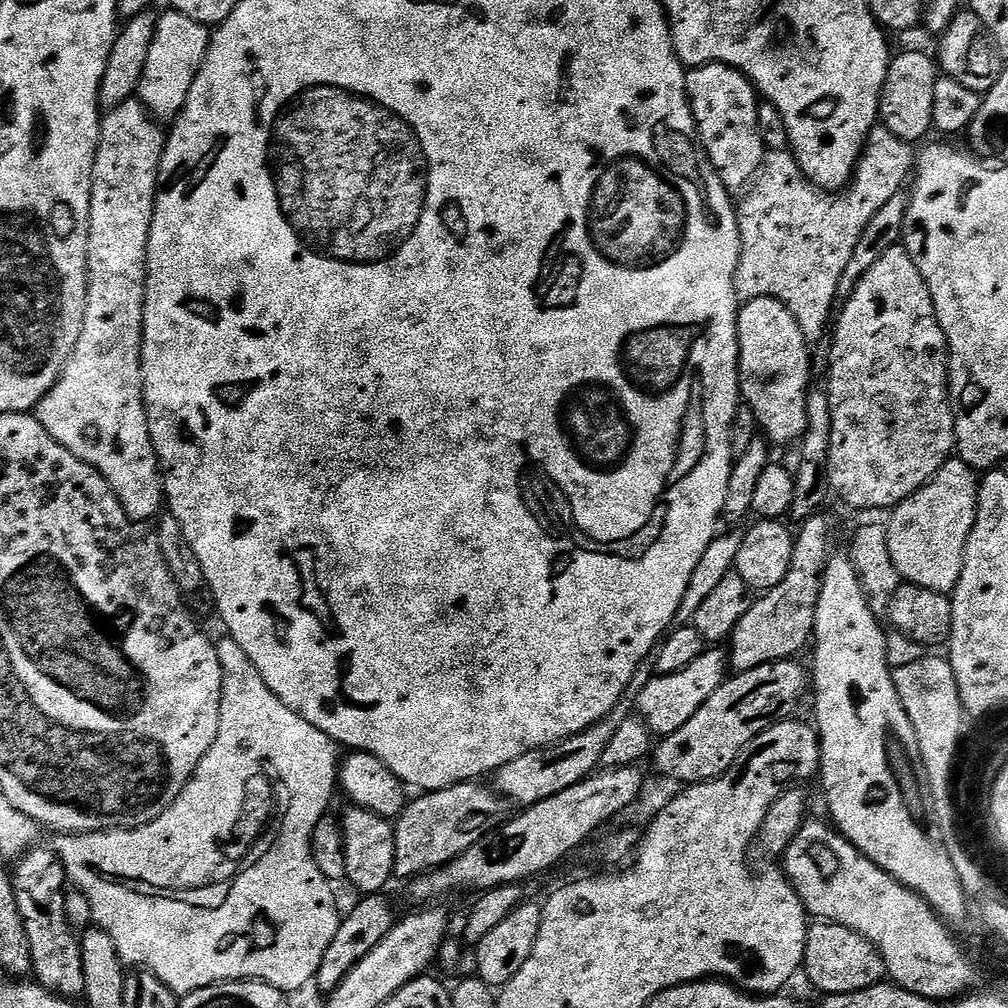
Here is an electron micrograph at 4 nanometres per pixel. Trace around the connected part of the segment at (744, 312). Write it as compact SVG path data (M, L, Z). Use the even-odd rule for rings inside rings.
M769 296L747 301L739 309L736 334L740 337L740 390L743 403L751 408L759 431L766 437L769 445L795 445L806 430L806 394L808 385L814 379L814 356L813 353L808 353L810 342L802 334L794 314L790 314L787 306Z

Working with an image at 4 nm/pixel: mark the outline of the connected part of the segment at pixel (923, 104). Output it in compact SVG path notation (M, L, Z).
M904 52L900 57L893 59L888 65L888 77L884 83L884 92L880 96L879 119L883 127L888 128L894 134L898 134L900 140L917 142L927 132L933 131L932 119L934 118L934 86L938 79L938 64L924 52Z

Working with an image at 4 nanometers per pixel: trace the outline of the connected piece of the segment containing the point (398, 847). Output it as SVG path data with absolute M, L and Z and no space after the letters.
M469 782L451 784L449 788L437 792L417 795L417 800L405 807L394 824L395 875L415 878L441 868L443 864L449 864L455 856L461 856L469 844L479 840L485 831L484 820L505 815L505 801L489 785L488 788L484 782Z

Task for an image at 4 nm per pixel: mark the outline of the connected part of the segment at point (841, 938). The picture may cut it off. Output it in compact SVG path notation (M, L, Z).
M816 922L809 927L802 972L820 994L830 996L864 990L881 983L886 976L882 954L869 940L846 926L827 922Z

